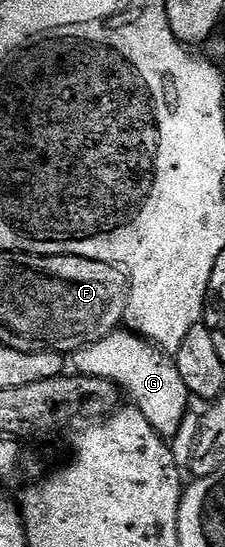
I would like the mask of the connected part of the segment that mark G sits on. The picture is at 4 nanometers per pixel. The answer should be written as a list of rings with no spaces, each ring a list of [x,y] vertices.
[[[115,329],[115,332],[106,335],[103,339],[78,349],[70,358],[75,366],[73,369],[79,375],[106,379],[113,382],[125,393],[127,391],[133,399],[131,401],[148,418],[159,435],[170,440],[172,436],[177,434],[184,422],[188,402],[192,400],[192,393],[187,388],[187,384],[185,384],[182,375],[177,369],[175,361],[163,349],[154,344],[153,341],[149,341],[133,331],[130,331],[130,333],[124,329]]]

